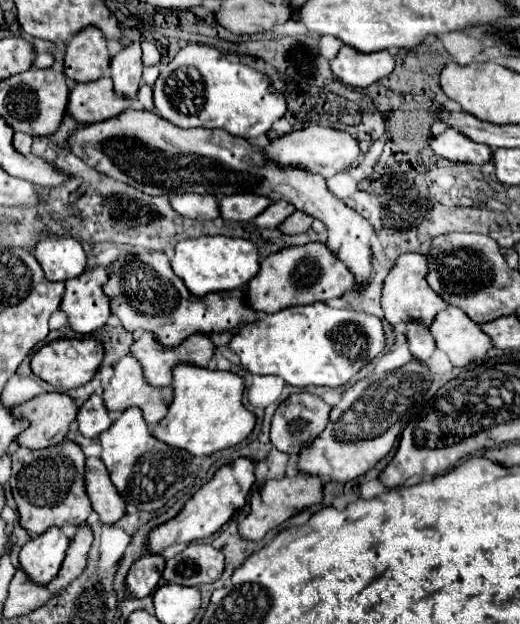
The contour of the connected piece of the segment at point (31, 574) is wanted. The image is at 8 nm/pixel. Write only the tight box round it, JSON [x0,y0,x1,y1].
[20,527,68,585]

